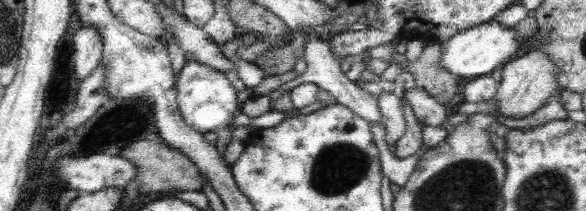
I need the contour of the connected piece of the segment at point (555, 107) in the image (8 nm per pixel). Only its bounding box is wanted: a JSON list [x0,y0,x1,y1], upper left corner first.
[498,93,568,130]

